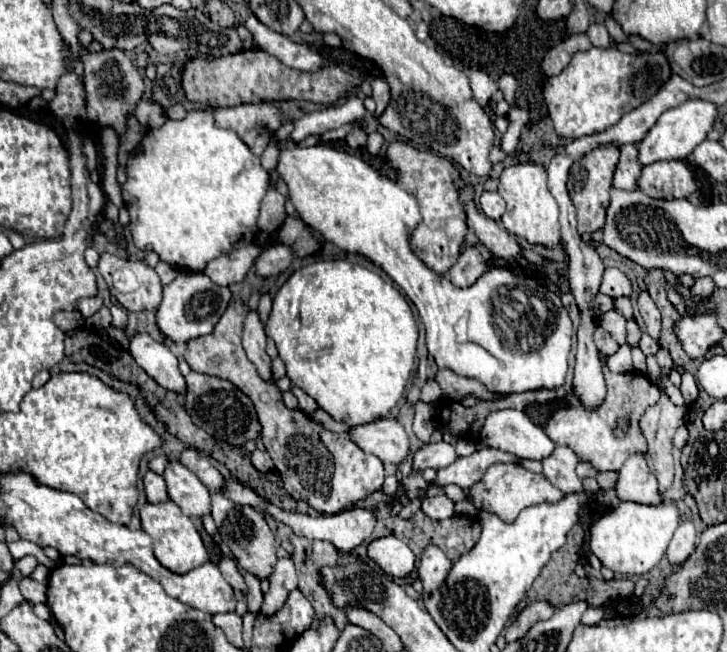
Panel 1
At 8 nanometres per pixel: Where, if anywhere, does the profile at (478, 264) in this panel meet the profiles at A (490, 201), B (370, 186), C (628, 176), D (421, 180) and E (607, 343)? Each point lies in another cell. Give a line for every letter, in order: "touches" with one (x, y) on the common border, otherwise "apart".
A: apart
B: touches (463, 287)
C: apart
D: touches (456, 260)
E: apart

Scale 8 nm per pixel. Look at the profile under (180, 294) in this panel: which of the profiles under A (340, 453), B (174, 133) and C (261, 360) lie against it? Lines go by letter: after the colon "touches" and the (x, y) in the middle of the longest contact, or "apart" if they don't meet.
A: touches (213, 327)
B: touches (192, 270)
C: apart

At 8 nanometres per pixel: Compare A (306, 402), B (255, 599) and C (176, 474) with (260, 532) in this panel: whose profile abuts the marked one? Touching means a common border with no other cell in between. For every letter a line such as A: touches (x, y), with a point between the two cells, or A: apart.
A: apart
B: touches (253, 574)
C: touches (210, 502)

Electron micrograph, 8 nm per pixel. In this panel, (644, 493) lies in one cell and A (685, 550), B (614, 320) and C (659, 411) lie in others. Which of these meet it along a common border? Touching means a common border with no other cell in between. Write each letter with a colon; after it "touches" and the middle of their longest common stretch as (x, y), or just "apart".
A: apart
B: apart
C: touches (652, 473)

